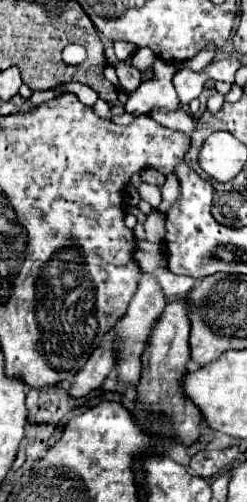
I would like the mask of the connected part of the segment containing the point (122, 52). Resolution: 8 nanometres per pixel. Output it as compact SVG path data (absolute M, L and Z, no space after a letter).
M114 42L114 52L118 60L132 60L132 56L136 54L138 46L132 46L132 42Z

